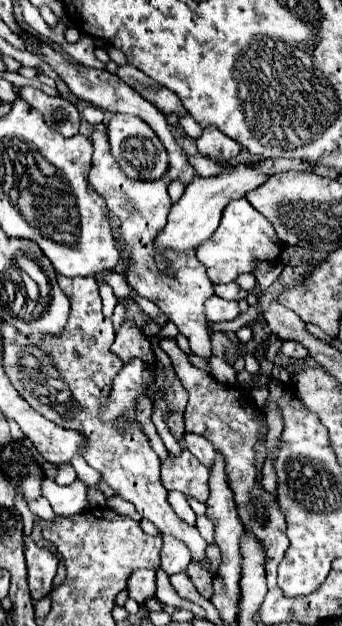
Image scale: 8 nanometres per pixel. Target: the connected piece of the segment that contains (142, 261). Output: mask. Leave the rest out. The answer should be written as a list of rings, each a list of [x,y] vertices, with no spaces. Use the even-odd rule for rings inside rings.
[[[95,130],[92,134],[93,143],[93,168],[89,172],[89,184],[93,190],[105,198],[107,208],[115,212],[121,218],[121,244],[129,248],[131,260],[129,260],[129,272],[127,280],[129,286],[143,298],[149,298],[153,304],[159,306],[159,310],[179,328],[181,334],[187,336],[189,348],[193,354],[209,360],[211,358],[211,340],[207,330],[207,318],[203,312],[203,304],[207,298],[213,296],[213,282],[207,278],[207,272],[203,264],[199,264],[195,250],[191,252],[167,252],[171,256],[171,264],[175,264],[175,276],[167,280],[167,276],[159,276],[159,268],[155,268],[155,236],[163,230],[167,222],[167,214],[171,208],[171,200],[167,194],[167,182],[155,180],[155,182],[141,182],[131,180],[127,174],[119,168],[117,160],[111,156],[109,140],[103,130]],[[133,200],[135,210],[123,210],[121,202]]]

